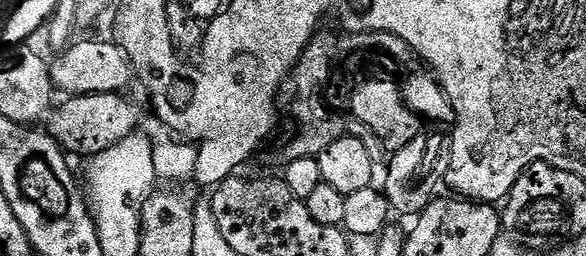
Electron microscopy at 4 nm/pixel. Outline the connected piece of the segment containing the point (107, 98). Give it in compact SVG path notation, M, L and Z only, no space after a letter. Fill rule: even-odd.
M89 93L83 97L67 96L62 106L49 114L48 132L67 154L87 153L93 155L103 153L120 139L129 137L138 129L139 110L134 110L130 101L125 101L119 93Z

